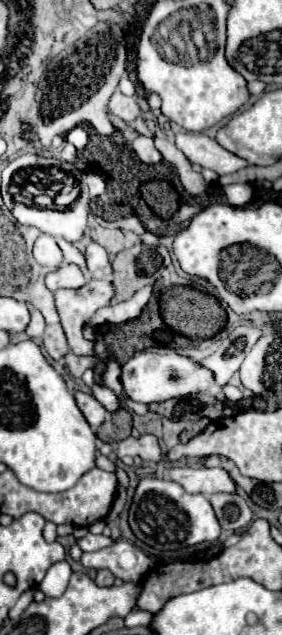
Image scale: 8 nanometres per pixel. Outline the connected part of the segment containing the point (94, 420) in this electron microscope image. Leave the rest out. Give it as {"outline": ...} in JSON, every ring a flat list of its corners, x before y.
{"outline":[[77,390,75,392,75,402,77,402,77,406,79,406,79,410,83,412,83,416,85,416,85,420,91,424,91,428,93,430,97,430,99,426,101,426,101,422,105,420,105,416,107,416,107,410,91,396,91,394,87,394,87,392,81,392,81,390]]}

